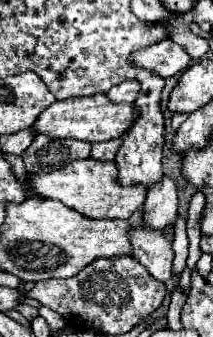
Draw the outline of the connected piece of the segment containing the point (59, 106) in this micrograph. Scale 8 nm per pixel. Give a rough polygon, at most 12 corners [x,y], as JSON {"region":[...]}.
{"region":[[106,93],[56,101],[36,133],[80,141],[122,137],[140,111]]}

